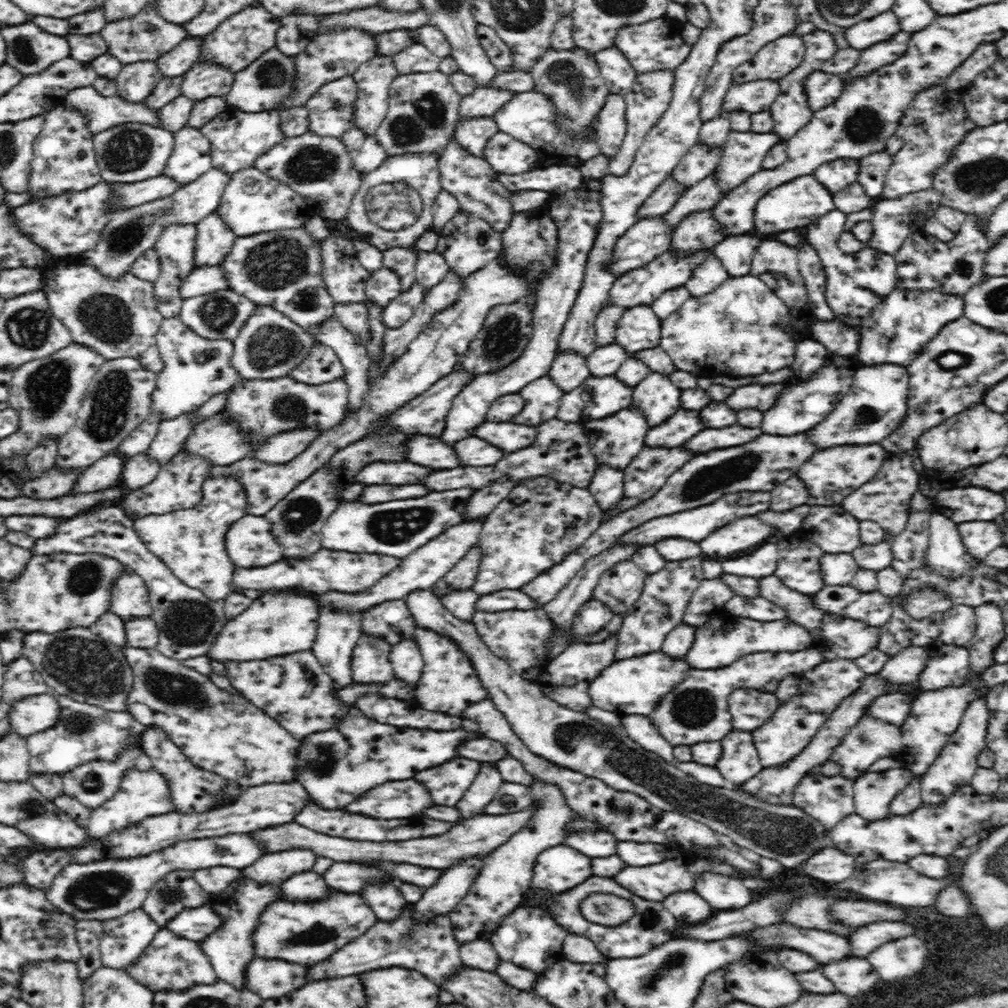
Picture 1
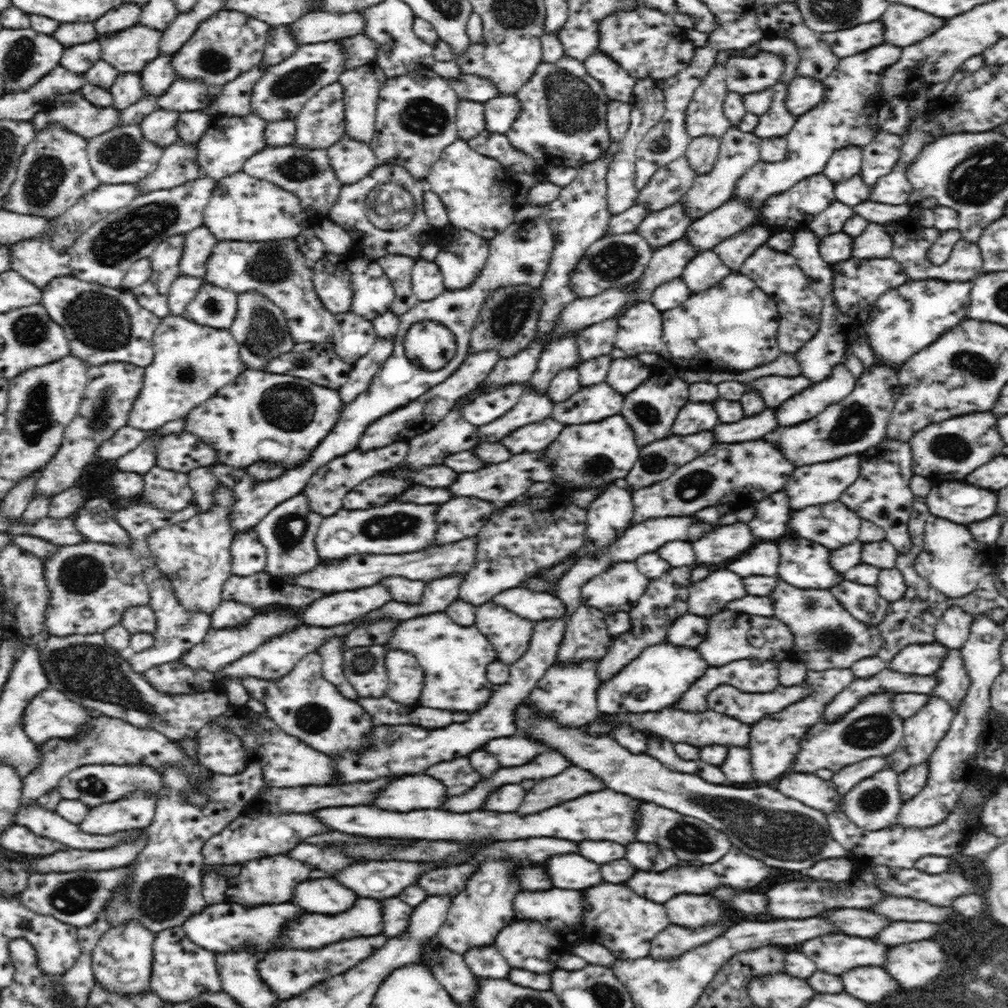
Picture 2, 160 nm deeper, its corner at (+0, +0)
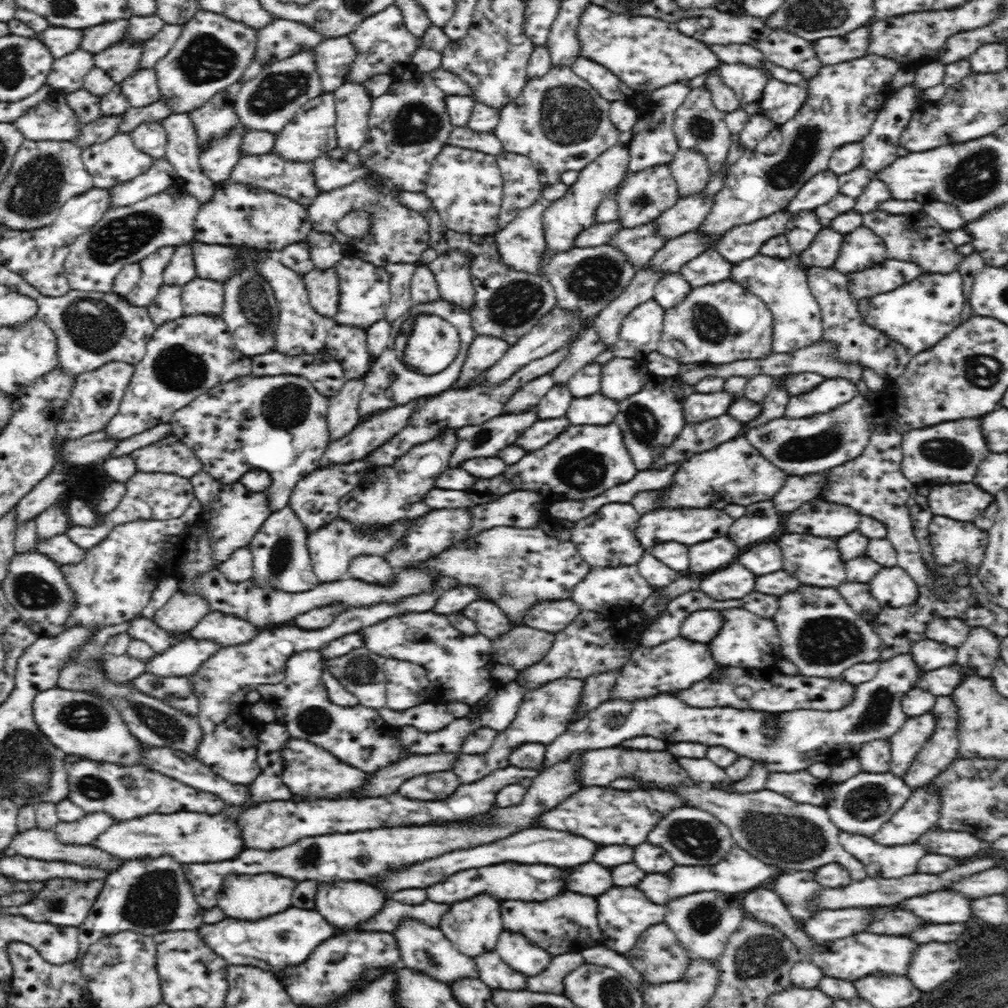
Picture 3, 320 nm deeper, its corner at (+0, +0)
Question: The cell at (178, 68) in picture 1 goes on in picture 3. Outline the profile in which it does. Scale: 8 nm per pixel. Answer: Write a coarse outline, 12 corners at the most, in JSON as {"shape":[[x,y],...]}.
{"shape":[[155,67],[138,69],[120,82],[132,108],[161,99]]}

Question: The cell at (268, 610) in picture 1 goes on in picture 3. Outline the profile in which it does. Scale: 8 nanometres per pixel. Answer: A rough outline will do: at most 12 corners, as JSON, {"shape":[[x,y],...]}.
{"shape":[[186,638],[155,654],[146,671],[190,676],[220,646]]}

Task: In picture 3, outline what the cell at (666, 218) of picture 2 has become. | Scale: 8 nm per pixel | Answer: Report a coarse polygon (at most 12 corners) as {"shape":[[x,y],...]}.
{"shape":[[655,221],[622,228],[607,244],[623,249],[637,267],[668,240]]}

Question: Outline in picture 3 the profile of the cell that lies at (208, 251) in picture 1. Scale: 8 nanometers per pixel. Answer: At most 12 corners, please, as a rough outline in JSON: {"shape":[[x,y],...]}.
{"shape":[[193,241],[177,246],[164,269],[164,285],[197,278]]}

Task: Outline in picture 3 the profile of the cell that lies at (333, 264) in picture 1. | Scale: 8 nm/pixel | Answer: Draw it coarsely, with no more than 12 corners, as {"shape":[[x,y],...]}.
{"shape":[[312,269],[303,280],[312,309],[336,316],[340,285],[335,269]]}

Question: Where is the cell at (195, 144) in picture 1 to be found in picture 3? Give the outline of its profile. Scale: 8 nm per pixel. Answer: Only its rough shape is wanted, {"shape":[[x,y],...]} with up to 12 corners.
{"shape":[[165,157],[109,188],[109,208],[168,189],[177,172]]}

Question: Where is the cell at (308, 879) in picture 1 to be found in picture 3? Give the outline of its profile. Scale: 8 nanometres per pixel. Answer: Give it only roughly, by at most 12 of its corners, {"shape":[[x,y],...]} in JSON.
{"shape":[[362,881],[320,884],[316,910],[336,929],[354,929],[386,894]]}

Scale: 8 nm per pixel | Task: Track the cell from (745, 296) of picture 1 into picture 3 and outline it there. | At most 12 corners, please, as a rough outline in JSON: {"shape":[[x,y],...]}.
{"shape":[[727,279],[665,310],[657,352],[680,364],[772,354],[764,300]]}

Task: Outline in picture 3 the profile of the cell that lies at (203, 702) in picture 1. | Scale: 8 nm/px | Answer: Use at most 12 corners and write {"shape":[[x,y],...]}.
{"shape":[[306,740],[280,748],[292,795],[344,798],[368,773]]}

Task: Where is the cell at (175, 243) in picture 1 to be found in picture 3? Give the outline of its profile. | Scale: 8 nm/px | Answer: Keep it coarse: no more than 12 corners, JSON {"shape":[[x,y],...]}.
{"shape":[[164,246],[139,262],[141,278],[124,296],[148,307],[164,285],[164,269],[176,246]]}

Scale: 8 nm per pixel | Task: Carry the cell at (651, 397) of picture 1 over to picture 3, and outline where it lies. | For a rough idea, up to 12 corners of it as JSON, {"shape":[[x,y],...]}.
{"shape":[[650,375],[613,422],[639,471],[686,424],[694,385]]}

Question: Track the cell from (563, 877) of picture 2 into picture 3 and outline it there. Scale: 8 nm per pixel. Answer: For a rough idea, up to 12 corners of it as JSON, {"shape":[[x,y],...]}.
{"shape":[[596,862],[570,868],[572,892],[600,896],[614,886],[610,870]]}

